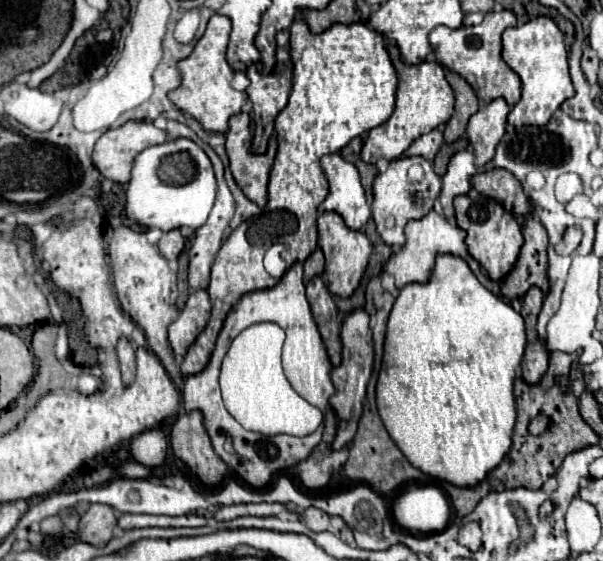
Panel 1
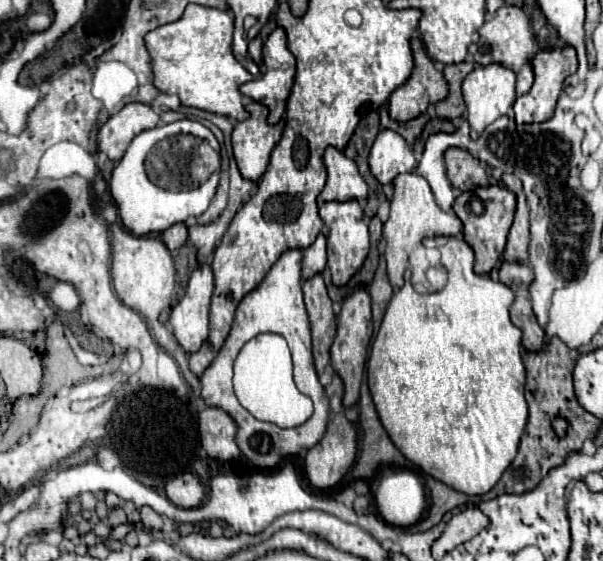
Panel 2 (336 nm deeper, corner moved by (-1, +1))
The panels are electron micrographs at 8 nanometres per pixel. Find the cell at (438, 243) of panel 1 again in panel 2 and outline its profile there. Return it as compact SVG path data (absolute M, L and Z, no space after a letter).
M407 172L407 174L399 174L393 180L393 198L391 198L391 214L387 218L387 222L383 224L383 238L387 242L385 248L385 258L387 258L387 274L389 280L393 284L393 288L401 288L403 286L403 272L407 268L407 244L417 244L427 236L459 236L463 230L461 220L455 216L455 212L443 212L437 204L435 198L431 196L431 188L427 188L427 180L423 180L423 176L419 176L417 172Z

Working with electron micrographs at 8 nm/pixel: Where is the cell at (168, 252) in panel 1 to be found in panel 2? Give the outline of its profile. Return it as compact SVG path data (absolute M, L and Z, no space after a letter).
M173 224L171 228L167 228L163 232L163 242L169 250L175 250L175 248L181 248L187 240L187 226L185 224Z

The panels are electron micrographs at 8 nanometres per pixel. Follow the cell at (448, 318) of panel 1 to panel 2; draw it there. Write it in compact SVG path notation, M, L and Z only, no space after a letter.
M435 236L435 238L427 238L423 240L425 246L437 246L441 252L441 264L449 270L449 280L447 286L435 294L419 294L413 290L409 276L405 278L405 286L399 288L389 306L387 312L383 316L383 322L379 326L377 338L371 346L371 354L369 354L369 362L367 362L367 380L369 380L369 390L373 396L373 402L377 406L377 414L381 418L383 428L387 430L391 442L403 452L403 456L407 460L411 460L415 466L419 466L425 474L441 480L443 484L451 486L457 492L463 494L485 494L489 492L497 480L501 478L501 474L507 470L507 466L511 464L511 460L517 454L519 448L519 440L521 434L525 430L527 424L527 402L523 396L523 388L525 388L525 366L521 362L521 330L517 326L513 326L513 322L509 320L509 306L513 304L513 290L509 286L505 286L499 280L493 280L491 276L479 276L473 272L473 250L471 246L461 238L461 236Z

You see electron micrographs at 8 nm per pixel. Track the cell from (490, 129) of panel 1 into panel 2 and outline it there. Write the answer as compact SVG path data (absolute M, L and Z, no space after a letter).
M487 64L487 66L477 66L471 74L465 76L463 80L463 96L467 104L467 120L471 126L471 138L477 140L483 130L495 122L499 116L507 114L509 108L515 102L515 72L501 64Z

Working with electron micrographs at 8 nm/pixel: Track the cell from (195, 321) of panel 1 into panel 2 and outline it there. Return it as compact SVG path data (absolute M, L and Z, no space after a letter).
M199 264L189 278L185 296L171 310L169 322L185 352L197 352L209 334L209 302L213 294L211 266Z

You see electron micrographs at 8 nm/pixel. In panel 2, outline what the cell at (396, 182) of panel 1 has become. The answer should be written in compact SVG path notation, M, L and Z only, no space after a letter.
M381 130L373 142L369 166L371 174L379 182L393 182L397 174L413 172L417 160L401 134L393 130Z

